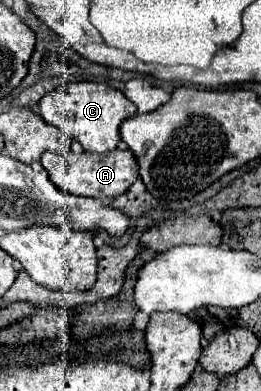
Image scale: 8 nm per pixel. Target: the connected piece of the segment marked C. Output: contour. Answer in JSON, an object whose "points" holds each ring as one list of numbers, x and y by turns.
{"points":[[68,83,58,91,44,95,38,109,46,123,60,127,90,153,106,153,116,149,122,121,136,115,136,105,126,99,124,93,108,87,106,83]]}

